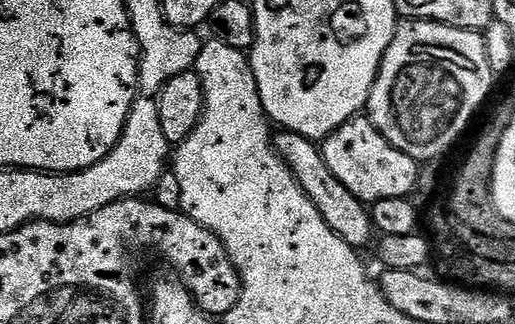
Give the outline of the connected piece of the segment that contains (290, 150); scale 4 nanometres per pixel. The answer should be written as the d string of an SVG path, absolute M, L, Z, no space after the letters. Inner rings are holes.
M285 130L279 131L273 137L273 141L274 148L292 170L296 182L300 182L304 194L308 194L308 198L312 198L316 210L320 210L320 218L324 218L324 222L328 222L328 226L332 226L332 230L336 234L340 234L340 238L344 238L344 242L348 242L348 246L365 250L370 244L370 239L372 239L372 244L376 233L369 207L358 200L356 194L352 194L352 190L348 190L348 186L344 186L344 182L340 182L340 178L336 178L336 174L332 174L328 170L322 157L321 147L315 141L305 140L300 134Z

